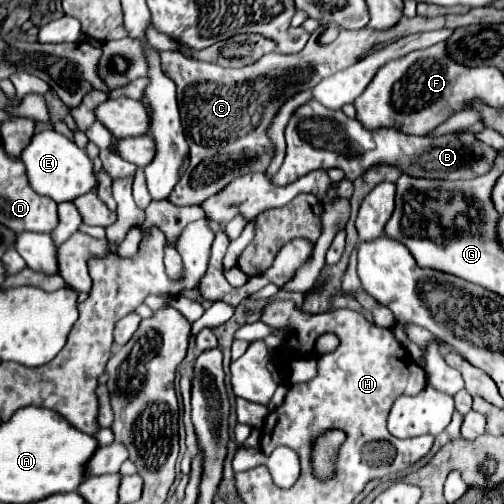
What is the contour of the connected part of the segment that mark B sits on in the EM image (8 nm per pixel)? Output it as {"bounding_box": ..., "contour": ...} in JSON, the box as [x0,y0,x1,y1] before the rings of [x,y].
{"bounding_box":[271,99,499,187],"contour":[[[309,99],[295,111],[295,115],[291,115],[285,127],[285,141],[285,161],[279,173],[271,177],[271,183],[279,187],[293,183],[309,171],[327,171],[331,167],[343,169],[347,173],[347,179],[355,181],[375,165],[389,165],[417,179],[473,179],[487,173],[495,163],[495,155],[499,155],[497,149],[481,143],[473,131],[451,131],[441,137],[405,135],[401,131],[395,131],[393,127],[369,131],[361,127],[357,119],[349,119],[343,111],[327,109],[315,99]]]}

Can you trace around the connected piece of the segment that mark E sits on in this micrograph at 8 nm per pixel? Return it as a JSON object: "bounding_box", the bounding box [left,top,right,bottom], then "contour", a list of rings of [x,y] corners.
{"bounding_box":[21,129,97,203],"contour":[[[53,129],[35,133],[31,137],[31,143],[23,149],[21,161],[27,167],[27,177],[29,177],[31,187],[39,195],[47,195],[57,203],[73,201],[97,185],[97,179],[93,175],[93,163],[87,157],[87,153],[83,149],[79,149],[71,139],[67,139],[65,135],[61,135]]]}

